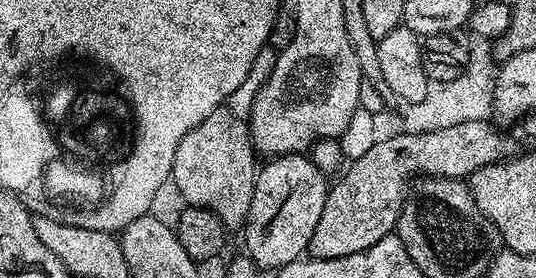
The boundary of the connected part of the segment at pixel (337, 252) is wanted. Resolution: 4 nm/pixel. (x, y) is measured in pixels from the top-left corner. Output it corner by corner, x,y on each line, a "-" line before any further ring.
469,120
466,123
451,125
450,128
441,128
437,131
426,132
425,134
417,134
413,132
406,132
406,134
392,134
389,138
381,137
377,140
372,148
367,149
362,156
347,163
348,171
341,176
337,182
333,181
328,188
328,195
326,196
326,208
322,208
322,216
318,219
318,224
314,227
314,236
308,245
308,254
313,258
341,258
342,256
350,256
354,252
362,252
366,248
370,248
374,244
378,244
378,240
382,240
387,234
393,233
396,228
396,223
400,221
400,213
404,211
404,204
406,201
406,189
404,185
408,182
408,177
411,174
415,176
431,176
433,178
459,178
467,180
472,177
474,172
478,172
478,168
486,168
486,164
498,164
499,162
507,162
508,159
516,157
518,147
516,142
508,134
503,134
499,125
493,124
491,121

